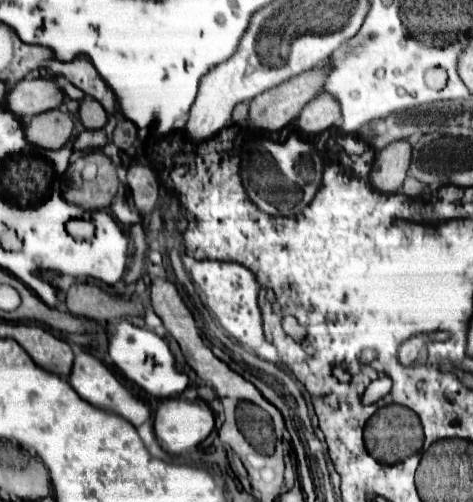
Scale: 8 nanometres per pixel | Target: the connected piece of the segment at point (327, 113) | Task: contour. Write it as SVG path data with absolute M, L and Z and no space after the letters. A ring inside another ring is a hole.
M320 93L308 105L304 105L304 109L296 119L296 129L298 133L312 135L312 133L326 131L338 121L340 121L340 107L336 99L326 93Z

